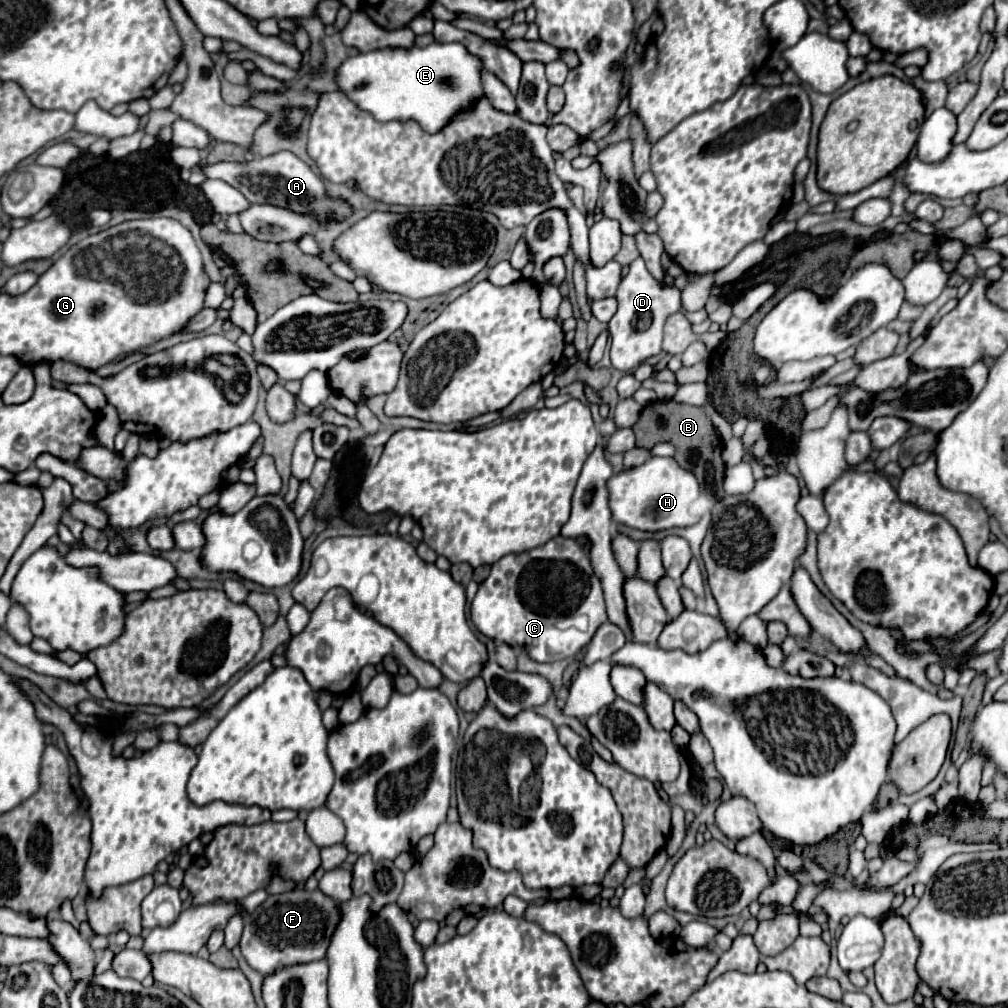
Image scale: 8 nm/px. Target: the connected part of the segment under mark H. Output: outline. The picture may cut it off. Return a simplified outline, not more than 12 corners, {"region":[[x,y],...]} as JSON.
{"region":[[670,457],[608,483],[612,519],[642,531],[698,523],[700,487]]}

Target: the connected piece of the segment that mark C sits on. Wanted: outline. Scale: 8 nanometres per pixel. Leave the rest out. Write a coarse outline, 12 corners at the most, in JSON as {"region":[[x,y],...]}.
{"region":[[576,539],[496,561],[472,623],[536,661],[608,621]]}

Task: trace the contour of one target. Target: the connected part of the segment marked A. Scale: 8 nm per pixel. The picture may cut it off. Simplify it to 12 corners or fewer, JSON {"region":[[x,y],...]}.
{"region":[[288,151],[206,165],[210,179],[250,203],[310,215],[316,225],[354,213]]}

